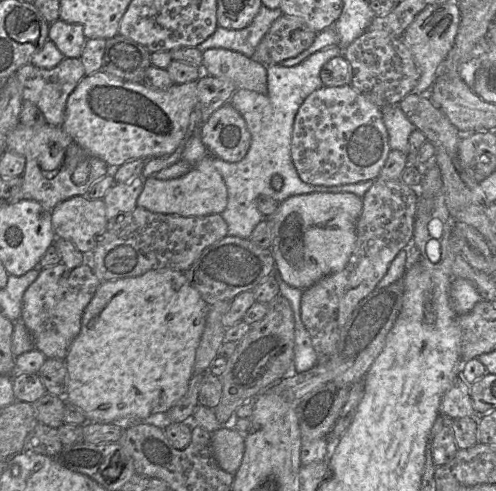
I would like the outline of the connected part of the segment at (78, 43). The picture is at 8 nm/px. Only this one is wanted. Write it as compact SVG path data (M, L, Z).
M61 19L50 23L48 38L65 58L80 58L87 40L80 24L67 23Z

